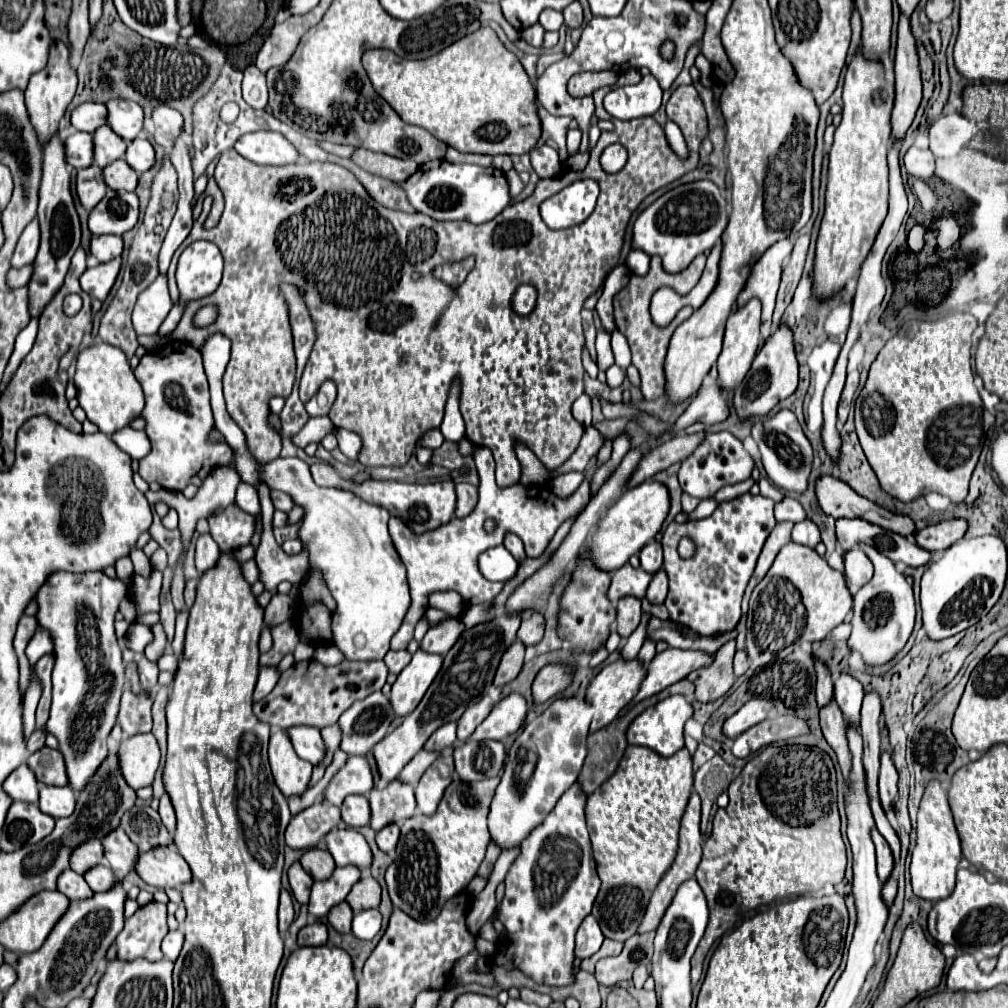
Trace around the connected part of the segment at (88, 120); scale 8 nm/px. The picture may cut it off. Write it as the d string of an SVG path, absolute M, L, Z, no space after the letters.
M85 102L73 110L71 124L75 126L75 130L95 132L99 126L107 124L107 106L95 104L95 102Z

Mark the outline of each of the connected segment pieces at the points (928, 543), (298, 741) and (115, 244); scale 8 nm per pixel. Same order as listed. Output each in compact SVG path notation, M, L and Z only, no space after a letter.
M957 518L957 520L945 520L945 522L939 522L939 524L933 524L933 526L927 526L923 530L917 530L915 532L915 542L917 546L929 550L929 552L935 552L935 550L945 550L949 548L955 540L963 538L967 530L967 522Z
M293 726L287 730L287 734L293 738L293 748L297 748L297 754L311 762L313 766L317 766L319 762L323 762L327 750L325 750L325 742L321 738L321 732L313 726Z
M93 236L91 254L99 262L109 262L123 254L123 238L121 236Z

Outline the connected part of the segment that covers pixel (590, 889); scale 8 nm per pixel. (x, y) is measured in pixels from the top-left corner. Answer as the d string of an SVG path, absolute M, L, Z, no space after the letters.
M575 782L549 812L545 822L521 842L521 852L505 876L505 898L497 918L507 930L507 940L497 944L489 964L519 970L537 984L575 984L575 932L591 912L601 880L595 870L587 818L587 794Z

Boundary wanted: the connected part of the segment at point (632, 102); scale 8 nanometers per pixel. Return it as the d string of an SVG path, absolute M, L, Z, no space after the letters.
M647 74L635 86L623 86L612 90L605 96L603 105L611 116L631 120L653 116L661 106L661 96L663 90L659 82L651 74Z

